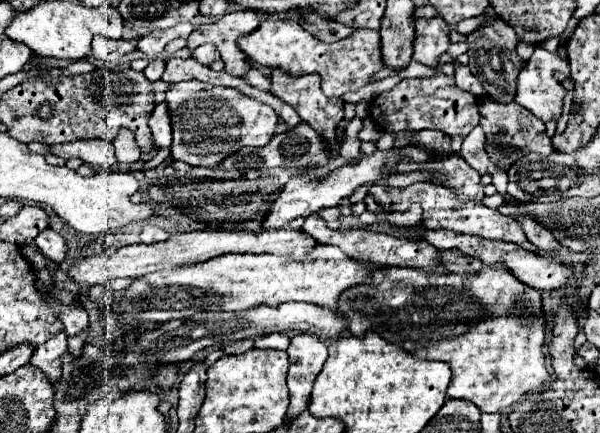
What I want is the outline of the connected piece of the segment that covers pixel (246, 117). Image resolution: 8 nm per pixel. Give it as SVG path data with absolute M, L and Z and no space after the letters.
M170 84L170 90L166 90L166 106L172 122L172 158L182 160L192 166L208 166L216 168L216 160L222 160L242 146L264 146L274 136L274 128L278 122L276 112L246 96L240 94L236 88L226 86L214 86L210 88L202 98L188 98L184 102L176 102L174 98L174 84Z

